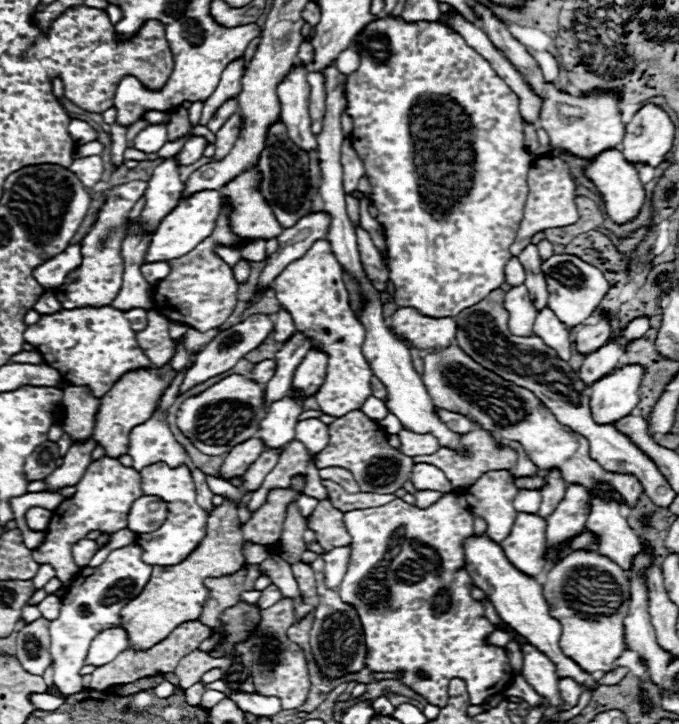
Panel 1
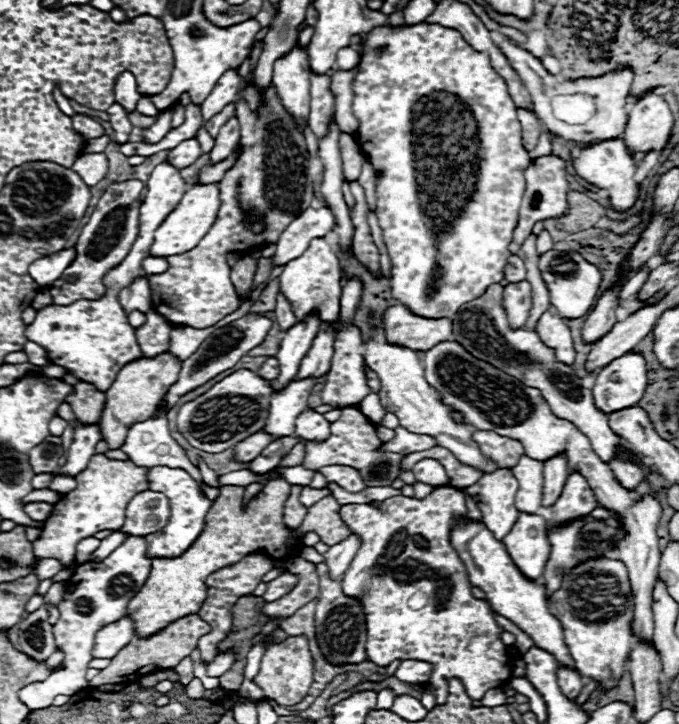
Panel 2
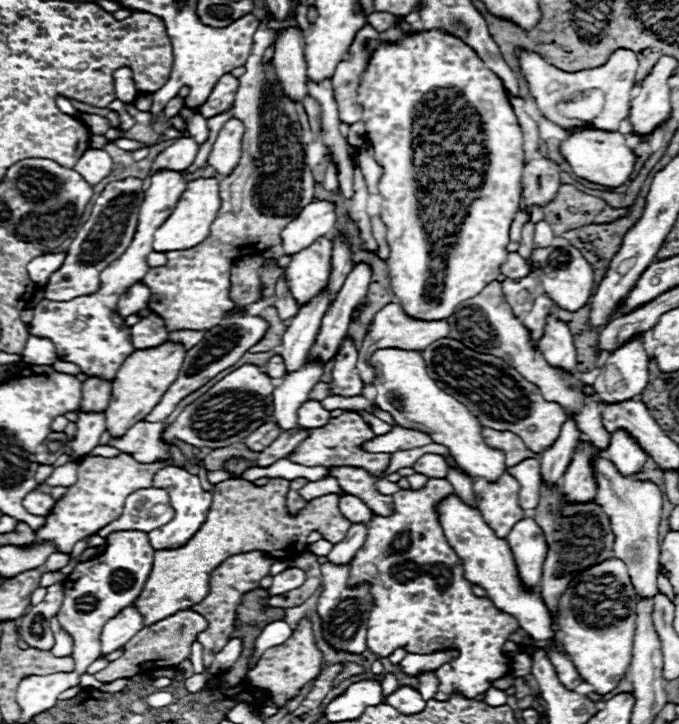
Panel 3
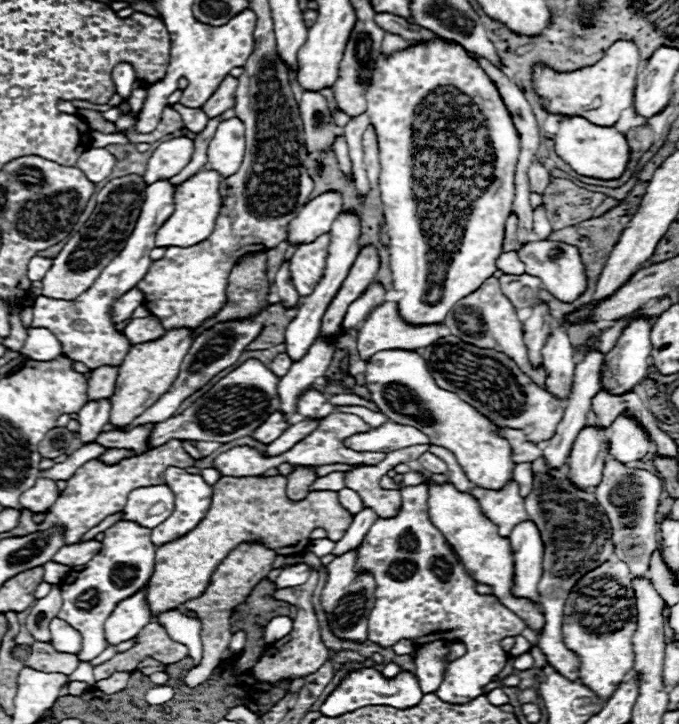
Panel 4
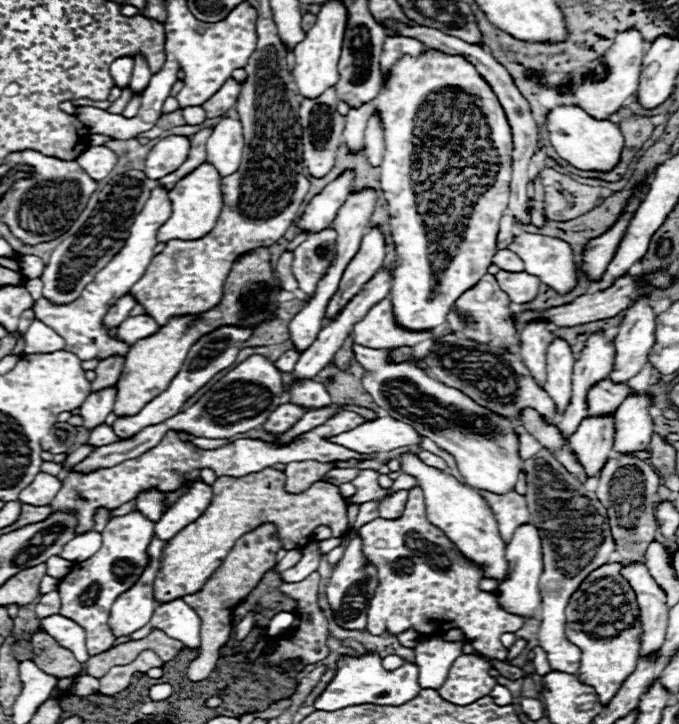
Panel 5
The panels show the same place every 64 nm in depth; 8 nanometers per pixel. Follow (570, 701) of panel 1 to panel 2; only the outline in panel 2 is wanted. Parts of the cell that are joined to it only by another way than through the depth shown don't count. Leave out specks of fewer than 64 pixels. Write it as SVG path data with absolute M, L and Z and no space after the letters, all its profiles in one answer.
M558 664L558 684L560 684L560 688L562 688L562 692L566 694L566 696L570 696L570 698L576 698L578 694L580 694L580 690L582 690L582 676L576 672L576 670L572 670L572 668L566 668L566 666L562 666L562 664Z

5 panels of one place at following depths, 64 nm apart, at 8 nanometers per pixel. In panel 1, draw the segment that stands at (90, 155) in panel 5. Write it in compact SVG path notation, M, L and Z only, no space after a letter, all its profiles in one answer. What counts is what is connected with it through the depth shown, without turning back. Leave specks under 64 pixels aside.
M86 156L86 158L76 158L70 166L70 170L80 178L80 182L86 188L92 188L96 182L100 182L102 172L104 172L104 162L100 156Z

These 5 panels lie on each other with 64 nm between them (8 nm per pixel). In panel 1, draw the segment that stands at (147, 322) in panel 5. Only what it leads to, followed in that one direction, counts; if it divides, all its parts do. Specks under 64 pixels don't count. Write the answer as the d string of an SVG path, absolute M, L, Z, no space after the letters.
M148 312L148 326L138 332L136 340L142 348L142 352L150 358L152 364L162 366L166 364L174 354L174 344L168 334L170 320L166 316L160 316L158 312Z

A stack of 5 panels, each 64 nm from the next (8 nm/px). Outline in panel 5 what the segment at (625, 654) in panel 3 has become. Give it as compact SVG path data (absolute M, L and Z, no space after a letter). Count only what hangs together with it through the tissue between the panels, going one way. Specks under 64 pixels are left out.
M604 564L592 572L572 594L566 608L566 636L582 652L578 680L596 690L600 704L608 704L622 682L634 672L640 654L640 610L636 594L626 578L620 576L620 564Z

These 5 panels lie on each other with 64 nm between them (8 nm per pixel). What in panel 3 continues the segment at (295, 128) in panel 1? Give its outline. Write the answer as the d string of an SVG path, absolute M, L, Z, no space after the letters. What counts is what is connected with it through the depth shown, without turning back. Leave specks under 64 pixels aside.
M284 26L278 30L274 64L286 94L292 100L302 100L308 94L308 84L304 60L304 32L298 26Z

